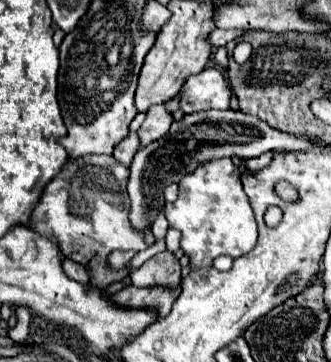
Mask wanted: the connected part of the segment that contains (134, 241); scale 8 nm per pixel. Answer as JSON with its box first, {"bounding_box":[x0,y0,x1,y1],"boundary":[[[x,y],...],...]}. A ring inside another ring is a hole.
{"bounding_box":[30,156,154,288],"boundary":[[[82,156],[70,160],[46,186],[30,218],[30,228],[42,236],[58,238],[62,254],[82,264],[92,286],[98,288],[120,282],[130,274],[130,264],[126,264],[122,270],[112,270],[108,266],[110,252],[146,250],[154,244],[154,234],[150,228],[136,230],[130,224],[130,198],[126,194],[129,176],[129,167],[114,162],[112,156]]]}

